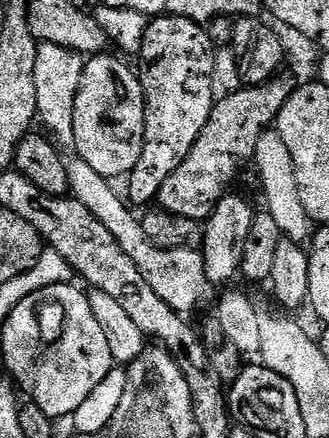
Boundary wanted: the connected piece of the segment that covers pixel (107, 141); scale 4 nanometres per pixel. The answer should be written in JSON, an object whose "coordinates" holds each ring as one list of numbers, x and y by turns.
{"coordinates":[[105,52,89,57,84,63,82,84,78,88,78,100,74,102,74,148,78,157,86,160,98,176,109,180,123,179,131,174,138,164,138,156,142,156,144,147,144,87,135,69,132,70,119,57,111,58]]}

